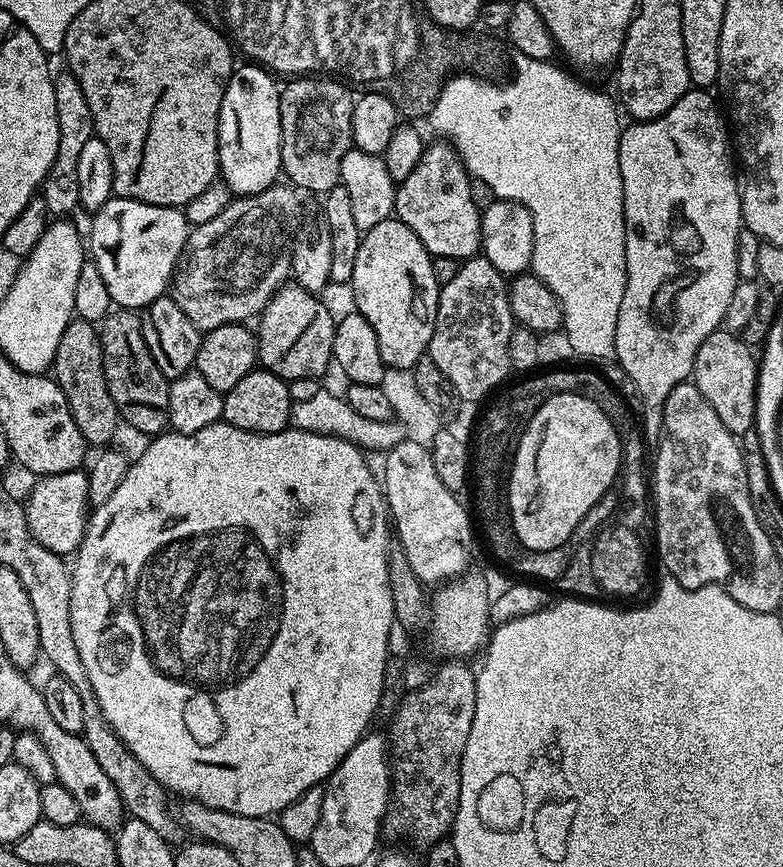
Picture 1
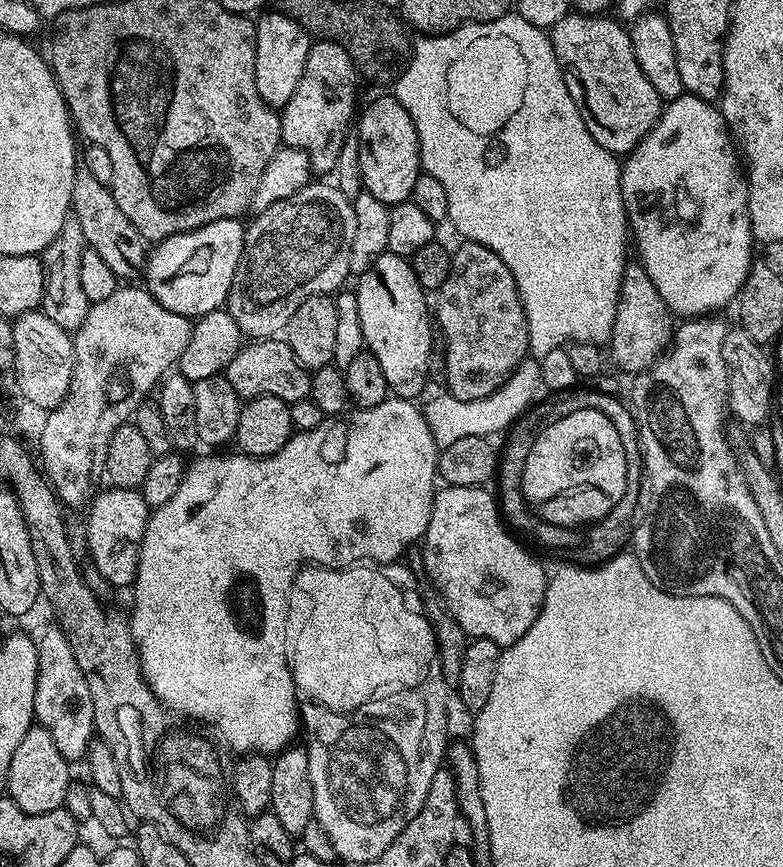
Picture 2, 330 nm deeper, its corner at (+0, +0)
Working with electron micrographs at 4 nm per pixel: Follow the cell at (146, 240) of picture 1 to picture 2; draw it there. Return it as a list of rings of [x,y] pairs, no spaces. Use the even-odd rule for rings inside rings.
[[[239,219],[219,220],[159,241],[151,249],[142,273],[148,293],[166,310],[189,318],[223,309],[244,249],[245,225],[240,223]]]

